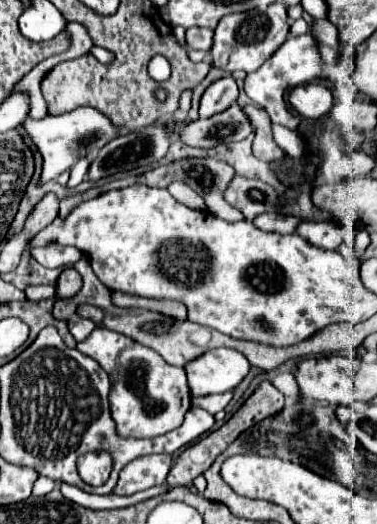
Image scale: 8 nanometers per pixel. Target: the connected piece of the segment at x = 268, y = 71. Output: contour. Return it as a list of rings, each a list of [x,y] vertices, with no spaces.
[[[310,32],[302,34],[302,36],[288,36],[284,46],[280,46],[280,50],[276,50],[276,54],[272,54],[272,58],[268,58],[268,62],[264,62],[264,66],[260,66],[260,70],[246,76],[244,92],[248,94],[248,98],[252,102],[256,102],[258,106],[262,106],[268,112],[272,122],[294,130],[298,126],[298,118],[294,118],[288,112],[286,102],[284,102],[284,92],[290,88],[296,88],[298,84],[316,80],[320,76],[320,70],[322,70],[322,60],[320,60],[314,36]]]

